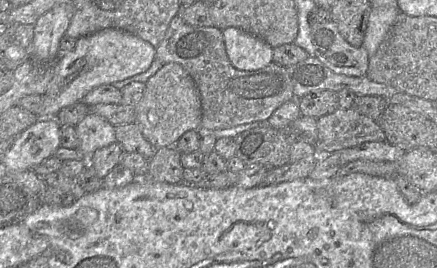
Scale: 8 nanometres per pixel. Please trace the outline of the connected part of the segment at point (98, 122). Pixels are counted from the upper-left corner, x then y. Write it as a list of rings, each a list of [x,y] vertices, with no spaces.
[[[88,113],[75,129],[79,138],[78,149],[88,164],[97,149],[116,142],[115,126],[97,114]]]

